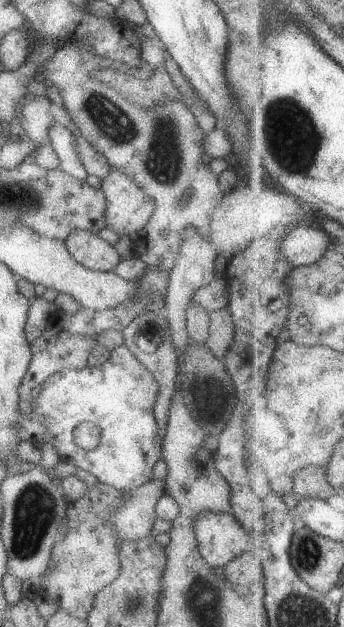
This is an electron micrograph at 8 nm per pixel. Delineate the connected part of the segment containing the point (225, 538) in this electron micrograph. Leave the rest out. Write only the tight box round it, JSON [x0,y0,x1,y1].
[193,512,257,571]

